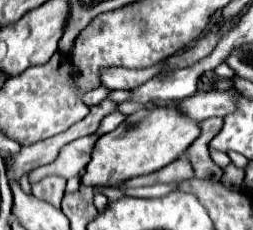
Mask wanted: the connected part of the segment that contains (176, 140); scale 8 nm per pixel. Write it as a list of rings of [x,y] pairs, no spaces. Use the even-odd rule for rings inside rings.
[[[175,105],[137,111],[129,115],[115,131],[97,141],[93,157],[85,167],[85,175],[81,177],[81,185],[117,187],[127,179],[159,171],[161,167],[179,159],[197,137],[199,125],[175,109]]]

